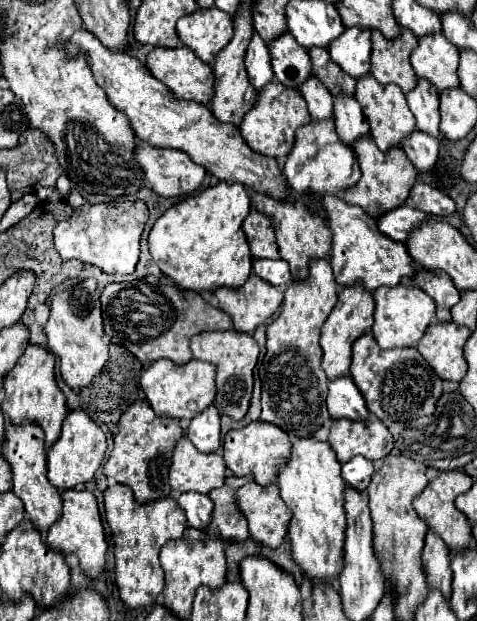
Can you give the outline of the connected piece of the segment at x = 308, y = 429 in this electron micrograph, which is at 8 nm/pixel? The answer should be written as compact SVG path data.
M326 259L310 261L310 277L306 281L294 281L284 293L284 305L280 317L274 319L266 327L266 355L260 367L260 381L262 381L262 415L260 421L274 423L282 431L292 437L312 437L326 419L330 419L326 409L326 395L328 395L328 379L320 367L322 349L320 349L320 329L328 319L330 311L336 305L336 281L332 275L332 267Z

